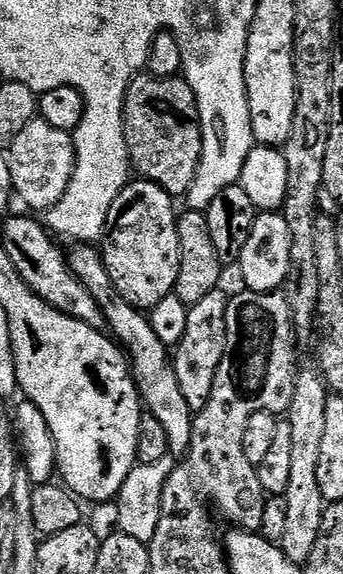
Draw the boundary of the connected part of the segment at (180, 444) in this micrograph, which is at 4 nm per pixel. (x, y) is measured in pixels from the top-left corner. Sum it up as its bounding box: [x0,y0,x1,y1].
[68,244,194,455]

